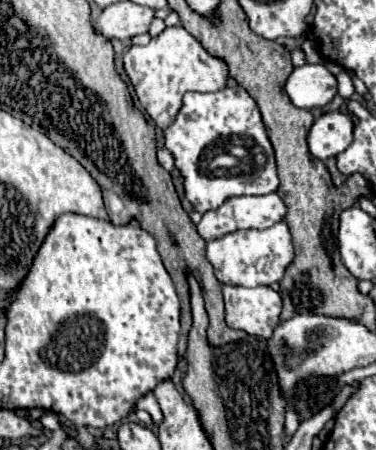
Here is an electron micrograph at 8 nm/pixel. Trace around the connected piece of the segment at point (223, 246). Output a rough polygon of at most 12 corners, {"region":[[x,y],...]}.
{"region":[[284,221],[206,243],[220,283],[278,283],[294,259]]}

